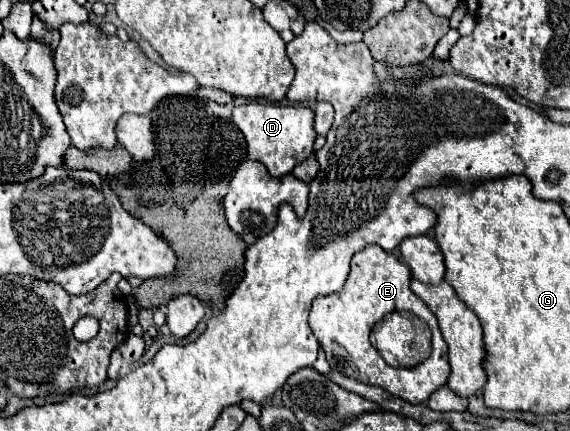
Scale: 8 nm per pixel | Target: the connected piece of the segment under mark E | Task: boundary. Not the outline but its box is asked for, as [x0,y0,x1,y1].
[309,244,449,404]

